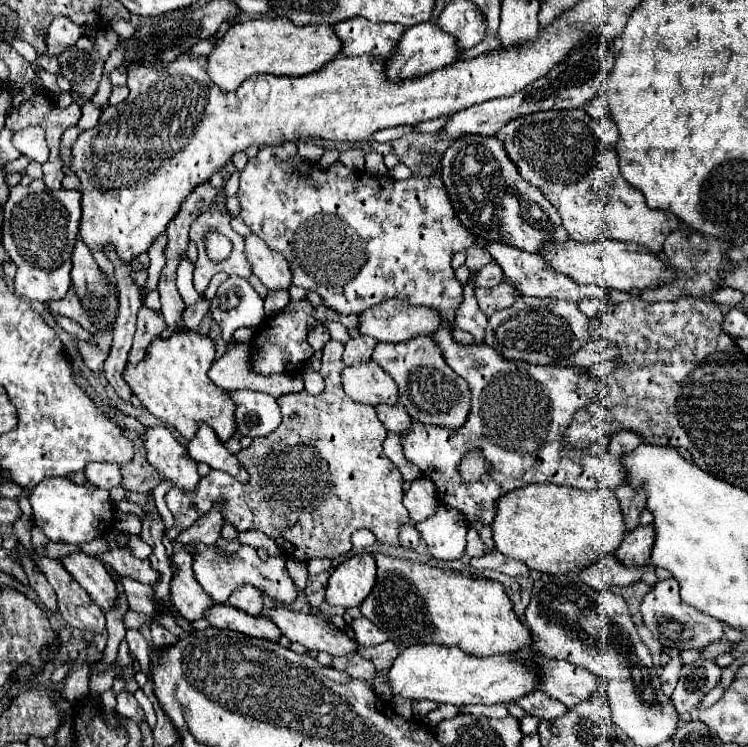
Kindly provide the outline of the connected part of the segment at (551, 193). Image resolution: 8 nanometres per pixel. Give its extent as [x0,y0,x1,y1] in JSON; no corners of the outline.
[498,108,680,254]

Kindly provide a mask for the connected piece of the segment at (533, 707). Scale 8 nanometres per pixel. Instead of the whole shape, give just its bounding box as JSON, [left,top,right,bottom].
[516,690,568,720]

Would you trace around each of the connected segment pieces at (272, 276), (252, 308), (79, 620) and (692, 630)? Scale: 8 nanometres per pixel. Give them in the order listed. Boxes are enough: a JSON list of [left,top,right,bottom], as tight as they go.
[[246,234,292,290],[210,276,264,342],[34,554,106,632],[640,578,724,650]]

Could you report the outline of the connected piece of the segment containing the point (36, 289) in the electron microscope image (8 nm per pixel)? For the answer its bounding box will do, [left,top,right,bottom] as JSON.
[2,180,78,302]

